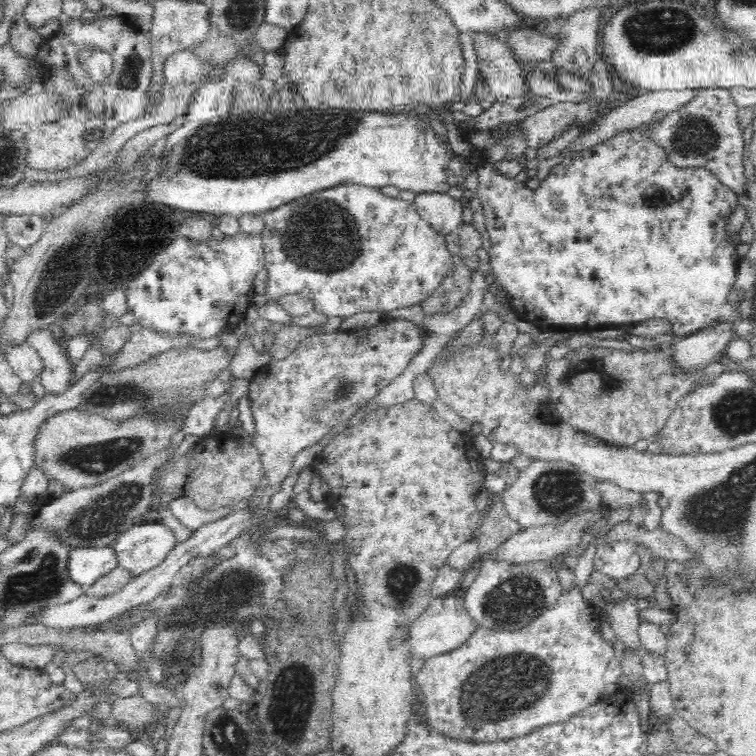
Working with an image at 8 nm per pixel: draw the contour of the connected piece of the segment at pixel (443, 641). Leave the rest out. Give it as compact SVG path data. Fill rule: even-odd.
M462 591L435 597L428 610L412 624L411 646L416 658L429 659L461 648L478 630L478 621L466 609L466 599Z

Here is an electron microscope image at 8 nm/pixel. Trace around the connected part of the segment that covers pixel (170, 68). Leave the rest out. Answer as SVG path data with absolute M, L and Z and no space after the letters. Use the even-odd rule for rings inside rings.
M186 49L169 54L162 62L161 71L168 85L175 85L189 83L201 77L209 68L210 65L197 58L193 49Z

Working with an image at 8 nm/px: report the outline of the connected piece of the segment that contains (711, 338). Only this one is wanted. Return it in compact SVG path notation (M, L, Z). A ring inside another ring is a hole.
M716 322L695 333L678 337L669 349L681 368L702 368L716 360L736 338L736 322Z

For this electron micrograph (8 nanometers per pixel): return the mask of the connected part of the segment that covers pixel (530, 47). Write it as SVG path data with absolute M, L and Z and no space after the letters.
M531 28L515 31L509 37L507 35L501 37L510 43L517 58L525 62L554 61L554 54L558 54L562 46L560 35L541 34Z

